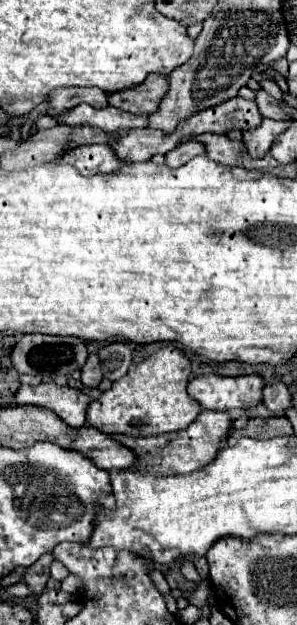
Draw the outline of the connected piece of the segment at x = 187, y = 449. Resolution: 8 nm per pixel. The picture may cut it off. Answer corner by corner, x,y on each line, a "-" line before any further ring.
201,410
195,422
191,422
185,430
179,430
179,432
151,436
151,438
133,438
133,436
117,434
113,438
137,454
135,468
139,470
145,470
151,474
161,474
161,472
163,474
189,474
189,472
201,470
203,466
211,464
217,458
231,428
233,428
233,420
227,412

